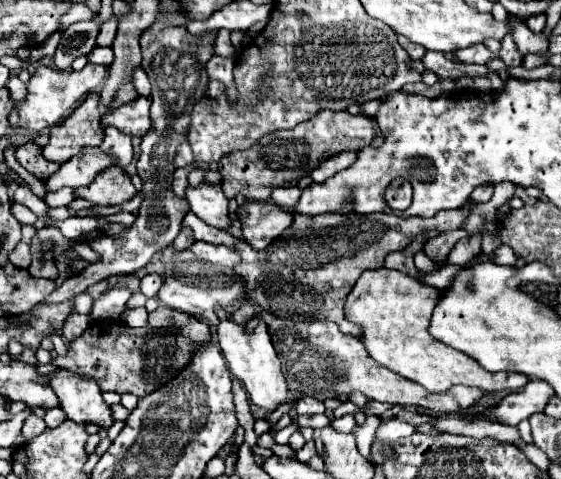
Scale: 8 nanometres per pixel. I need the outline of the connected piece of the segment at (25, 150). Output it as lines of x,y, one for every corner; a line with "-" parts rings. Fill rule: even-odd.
26,141
16,149
16,159
24,169
28,169
32,175
50,175
50,171
56,171
60,165
50,163
48,159
42,159
42,149
34,141

